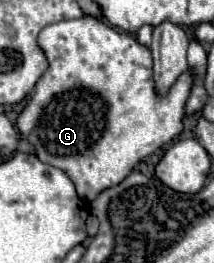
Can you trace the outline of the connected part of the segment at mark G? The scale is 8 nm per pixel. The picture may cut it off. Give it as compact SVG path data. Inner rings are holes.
M82 16L46 26L38 34L38 46L50 66L38 80L30 102L20 112L16 128L20 136L32 144L38 160L64 170L72 178L76 192L84 202L92 202L106 188L120 184L142 158L154 154L162 144L168 144L176 134L180 134L192 76L182 74L166 96L158 96L154 92L150 50L144 48L136 36L120 32L98 18ZM100 122L102 130L100 136L96 136Z

